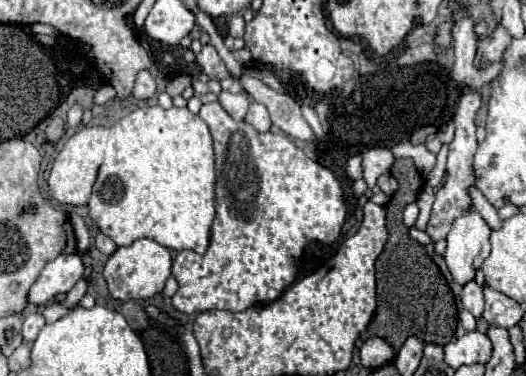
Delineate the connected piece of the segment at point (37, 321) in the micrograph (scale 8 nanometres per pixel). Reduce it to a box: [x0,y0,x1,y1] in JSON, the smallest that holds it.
[23,312,45,344]

